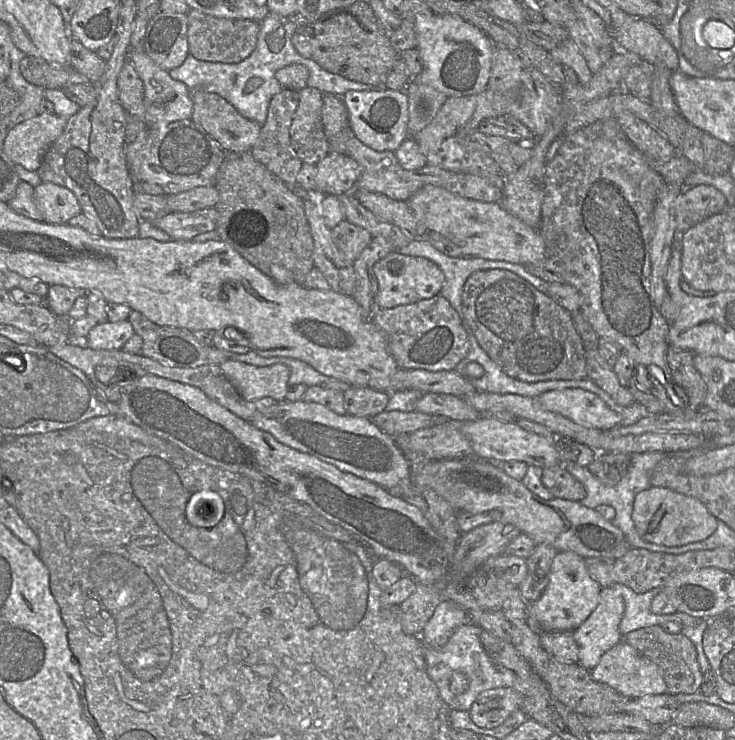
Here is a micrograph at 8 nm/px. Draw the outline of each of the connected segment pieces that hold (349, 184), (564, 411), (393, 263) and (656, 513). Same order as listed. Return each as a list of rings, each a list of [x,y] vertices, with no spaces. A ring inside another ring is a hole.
[[[329,152],[316,164],[315,191],[321,196],[354,193],[360,175],[361,168],[355,160]]]
[[[582,388],[551,390],[532,398],[541,409],[559,413],[585,427],[611,430],[620,426],[620,416],[596,394]]]
[[[398,250],[376,262],[373,273],[377,280],[375,300],[380,308],[393,308],[432,298],[439,294],[445,280],[442,270],[434,262],[424,257],[404,255]]]
[[[651,486],[635,496],[632,518],[643,540],[668,547],[705,540],[716,530],[719,522],[698,499],[657,486]]]

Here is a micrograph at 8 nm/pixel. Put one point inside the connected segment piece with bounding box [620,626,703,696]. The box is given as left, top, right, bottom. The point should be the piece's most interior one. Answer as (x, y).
(675, 655)

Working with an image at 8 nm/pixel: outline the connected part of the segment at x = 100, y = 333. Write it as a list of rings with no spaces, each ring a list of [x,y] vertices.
[[[128,319],[98,322],[89,331],[85,346],[92,349],[120,350],[134,333],[134,328]]]

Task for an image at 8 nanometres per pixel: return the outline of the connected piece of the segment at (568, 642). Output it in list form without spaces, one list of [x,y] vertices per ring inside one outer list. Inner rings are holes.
[[[538,631],[539,641],[550,658],[565,664],[578,663],[579,648],[573,631]]]

